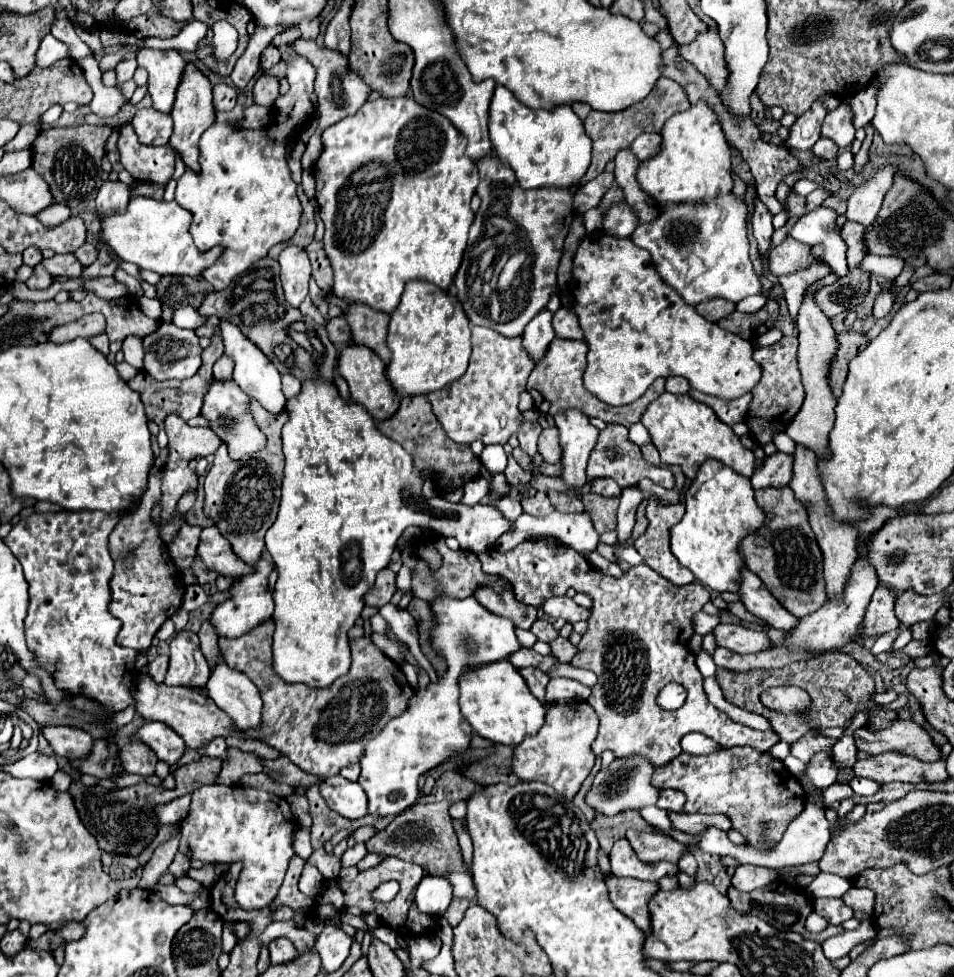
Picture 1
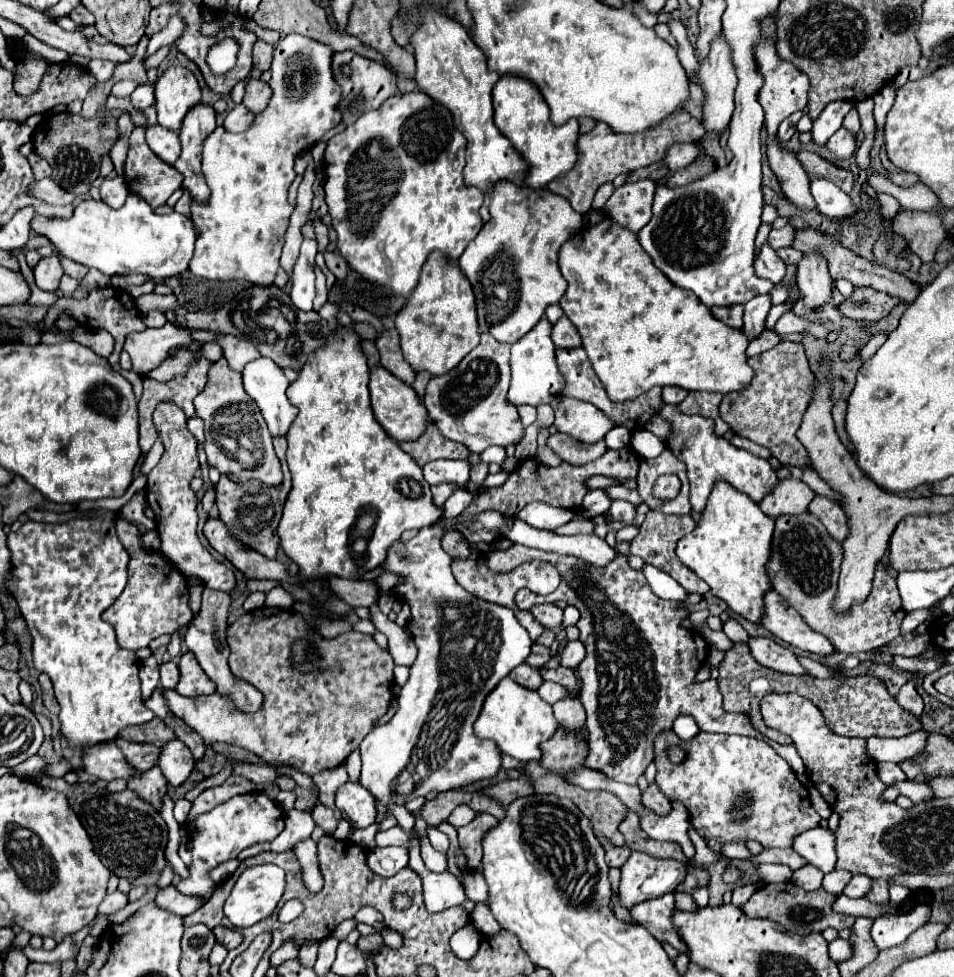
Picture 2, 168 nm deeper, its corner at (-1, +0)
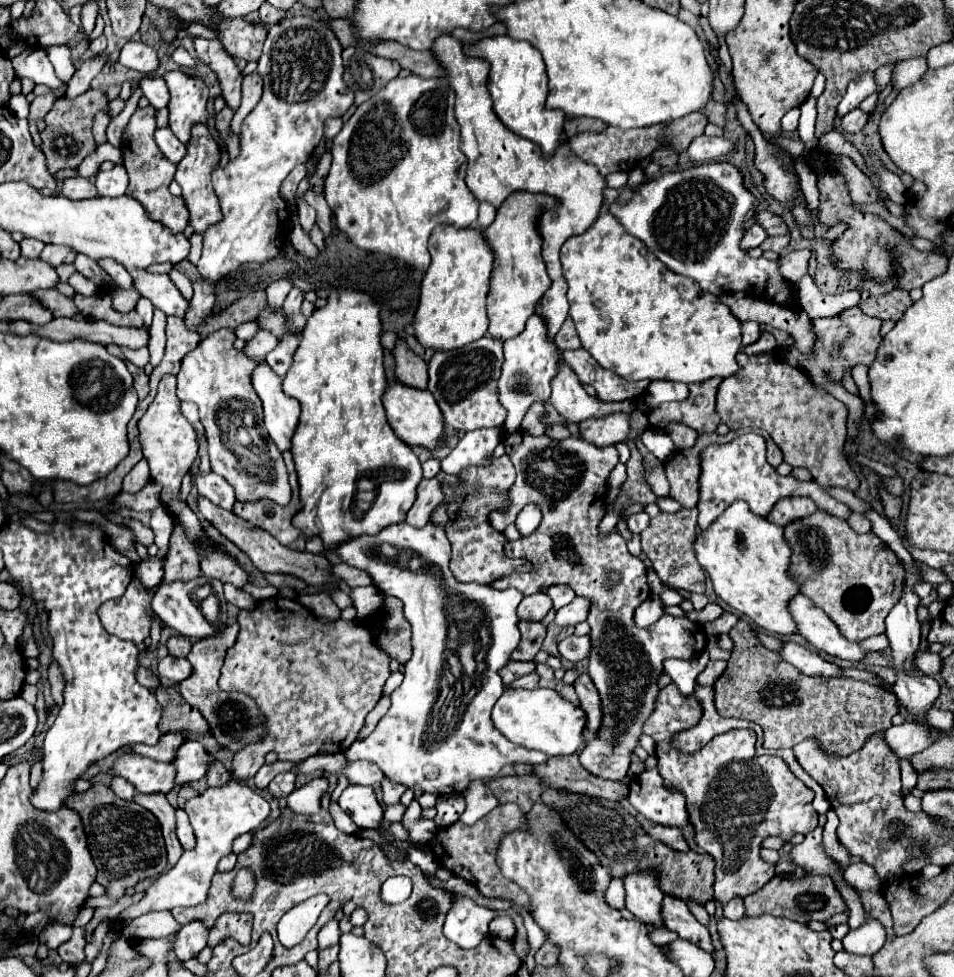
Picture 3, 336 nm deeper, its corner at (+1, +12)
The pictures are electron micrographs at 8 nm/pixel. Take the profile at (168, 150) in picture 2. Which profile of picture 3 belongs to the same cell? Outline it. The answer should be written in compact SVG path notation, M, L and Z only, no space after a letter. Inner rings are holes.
M158 128L156 130L156 144L160 148L160 152L164 154L164 158L172 164L178 164L178 160L182 160L186 156L186 146L170 132L170 128Z

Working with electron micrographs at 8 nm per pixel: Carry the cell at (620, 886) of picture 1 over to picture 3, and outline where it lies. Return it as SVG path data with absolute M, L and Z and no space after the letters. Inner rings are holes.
M666 896L662 912L664 912L664 924L668 926L668 930L676 932L680 938L686 938L692 944L696 944L696 946L704 948L706 952L714 954L714 946L712 946L708 928L702 926L694 918L690 908L682 900L674 900L674 896Z

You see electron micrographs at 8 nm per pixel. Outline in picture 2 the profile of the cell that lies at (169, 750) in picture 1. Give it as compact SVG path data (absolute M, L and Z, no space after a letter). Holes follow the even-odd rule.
M170 740L160 748L158 766L166 776L168 784L180 786L194 768L194 756L190 748L180 740Z

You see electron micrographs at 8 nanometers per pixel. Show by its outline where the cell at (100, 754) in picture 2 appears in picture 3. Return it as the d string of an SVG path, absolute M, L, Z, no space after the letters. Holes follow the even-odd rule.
M136 752L120 756L114 772L136 786L140 794L168 794L174 788L176 768L174 764L156 762Z

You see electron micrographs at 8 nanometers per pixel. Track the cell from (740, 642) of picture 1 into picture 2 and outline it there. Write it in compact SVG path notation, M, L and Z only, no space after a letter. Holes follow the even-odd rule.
M754 636L746 644L748 644L754 660L766 668L772 668L778 672L788 672L788 674L808 674L796 660L794 652L790 652L786 646L770 640L770 638Z

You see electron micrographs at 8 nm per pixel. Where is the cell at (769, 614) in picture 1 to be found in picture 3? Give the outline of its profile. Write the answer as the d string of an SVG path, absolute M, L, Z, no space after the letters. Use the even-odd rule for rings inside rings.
M798 594L794 600L790 600L790 612L798 624L798 634L802 634L814 648L852 662L866 658L868 652L860 648L858 642L846 640L826 612L822 612L822 608L818 608L804 594Z

